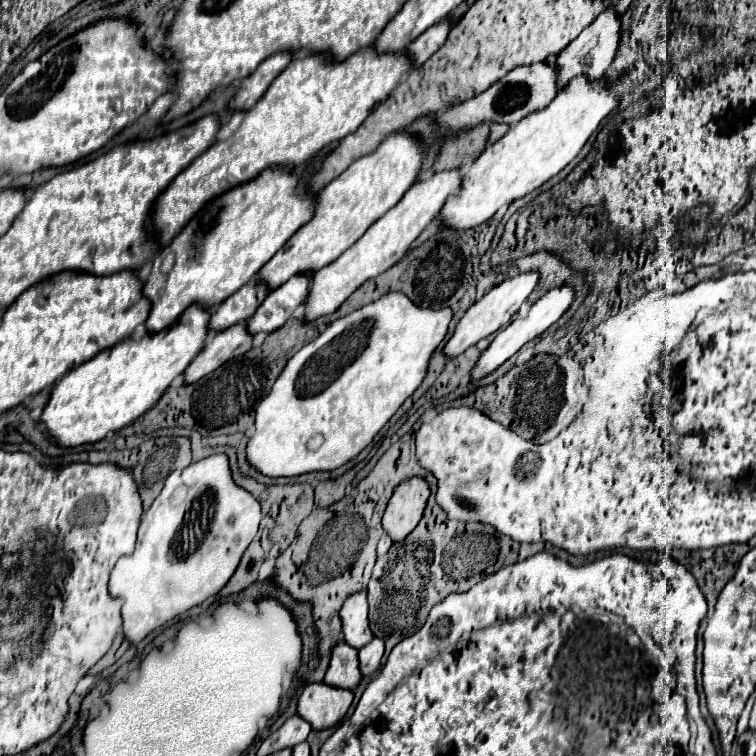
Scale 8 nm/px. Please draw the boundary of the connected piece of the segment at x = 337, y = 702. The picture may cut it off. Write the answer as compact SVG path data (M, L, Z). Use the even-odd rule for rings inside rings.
M310 684L298 700L298 714L312 726L324 730L338 724L352 704L352 692L328 684Z

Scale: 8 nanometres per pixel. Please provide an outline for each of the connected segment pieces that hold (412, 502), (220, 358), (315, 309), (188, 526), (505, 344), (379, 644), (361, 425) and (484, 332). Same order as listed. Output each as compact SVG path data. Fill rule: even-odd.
M408 478L394 490L382 518L382 526L392 542L404 540L416 528L428 496L430 488L422 478Z
M244 322L220 330L212 338L208 336L202 352L196 356L196 360L192 360L192 364L184 372L186 382L196 382L218 366L222 366L226 360L246 354L252 348L252 342L254 336L248 332L248 326Z
M460 168L436 172L426 180L422 178L418 180L418 184L412 184L412 188L402 196L402 200L394 208L390 208L380 220L376 220L376 224L372 224L364 232L364 236L356 240L356 244L352 244L352 248L348 248L344 256L340 256L340 260L334 260L332 264L320 268L314 274L312 288L306 300L308 304L304 312L306 320L316 320L320 316L332 314L360 284L364 284L364 280L376 278L378 274L392 268L408 252L408 248L420 236L420 232L440 214L446 198L450 194L458 194L460 190L462 190Z
M212 454L198 462L192 462L184 470L174 470L154 500L150 510L144 514L136 550L120 558L110 574L110 592L124 600L122 618L124 618L124 636L136 644L146 638L152 630L160 628L168 620L180 616L192 606L198 606L206 598L218 594L222 586L230 580L240 558L260 526L260 502L232 478L230 460L222 454Z
M564 284L564 286L558 286L558 288L550 288L544 296L540 296L540 298L530 306L528 314L526 314L522 320L520 320L520 318L514 320L512 324L508 324L504 330L500 330L500 332L496 334L496 338L492 340L492 344L488 346L488 350L482 352L482 356L480 356L478 364L476 364L476 368L472 370L472 378L482 378L482 376L490 374L490 372L496 370L500 364L504 364L512 354L516 354L526 342L534 340L534 338L540 336L544 330L548 330L548 328L550 328L558 318L562 318L564 312L572 306L574 296L576 296L576 292L574 292L574 288L572 288L570 284Z
M374 638L370 644L366 644L366 648L360 648L358 658L360 658L362 674L372 676L380 668L382 656L384 656L384 642L380 638Z
M388 292L382 298L378 298L372 304L366 304L338 320L334 320L316 340L312 340L308 346L304 346L302 350L298 350L286 364L284 372L280 374L280 380L276 380L276 384L272 386L272 392L258 404L256 408L256 432L248 442L248 460L254 468L258 468L264 476L298 476L298 474L306 474L306 472L314 472L314 470L334 470L340 468L342 464L350 462L352 458L356 458L372 440L374 436L384 428L384 424L396 414L396 410L404 404L406 398L410 398L414 394L414 390L422 384L422 380L426 378L430 360L436 352L436 348L440 346L440 342L444 340L444 334L448 332L448 324L452 320L452 308L450 306L442 306L442 308L424 308L414 304L404 292Z
M530 270L530 272L524 272L524 274L516 274L512 278L506 278L504 282L496 284L488 294L484 294L480 300L476 300L464 314L464 318L460 320L460 324L456 326L456 332L454 336L450 338L450 342L446 344L444 352L454 358L458 354L462 354L464 350L468 350L470 346L474 346L478 340L494 334L496 330L500 330L516 312L518 308L526 302L526 298L538 288L538 282L540 282L540 272L538 270Z

